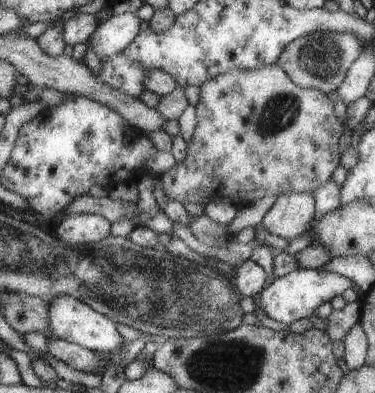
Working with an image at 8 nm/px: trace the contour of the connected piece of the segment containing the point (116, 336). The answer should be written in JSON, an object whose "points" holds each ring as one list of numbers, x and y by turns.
{"points":[[57,296,51,302,53,336,80,344,85,348,105,352,108,355,119,350,125,342,115,324,116,322,110,316,105,316,102,312,95,310,94,306,74,296]]}

